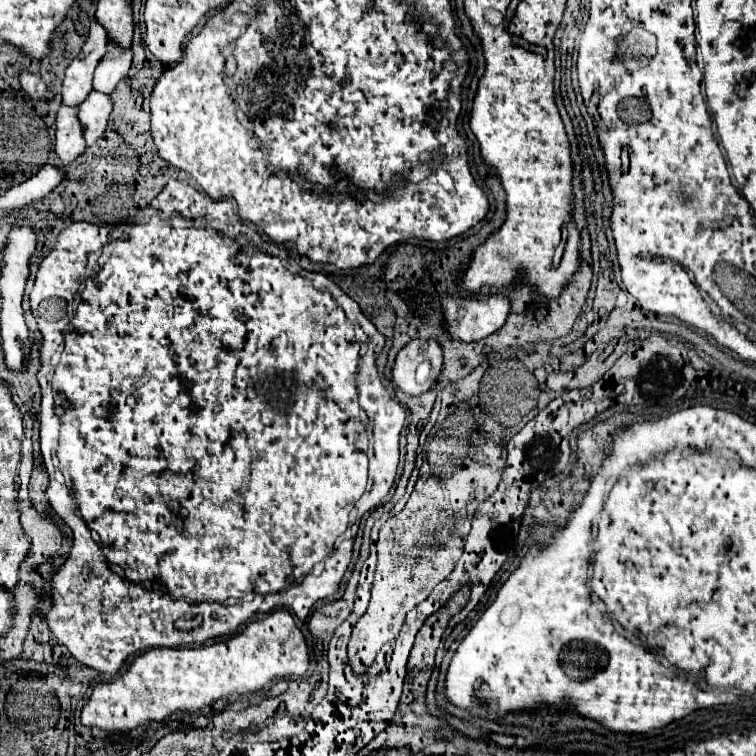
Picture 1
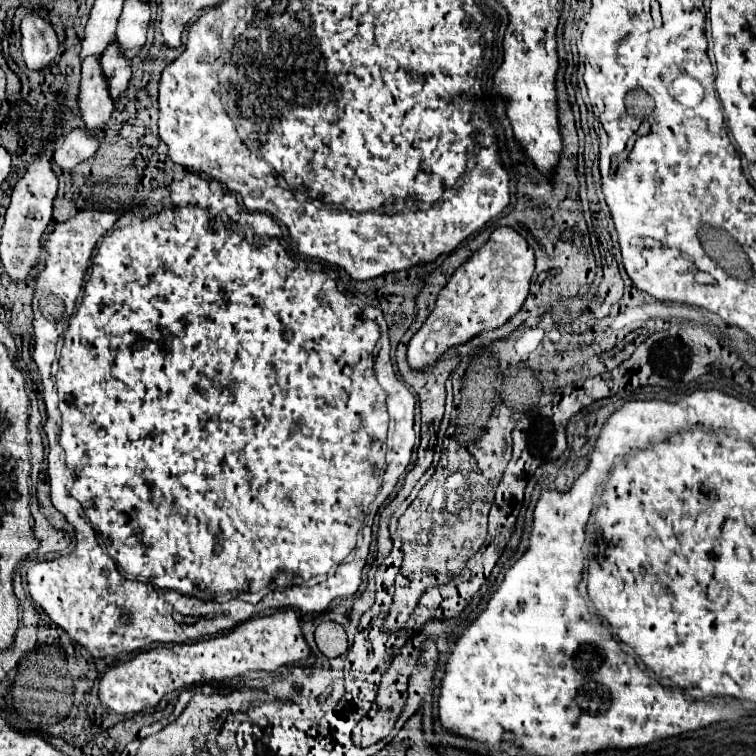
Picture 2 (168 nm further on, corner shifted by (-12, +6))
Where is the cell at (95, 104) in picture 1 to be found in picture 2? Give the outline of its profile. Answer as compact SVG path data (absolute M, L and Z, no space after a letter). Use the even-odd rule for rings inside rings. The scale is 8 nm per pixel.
M112 41L108 45L108 51L104 51L100 61L102 61L102 67L104 67L104 75L108 79L110 95L116 101L128 89L128 81L132 77L130 61L124 59L124 55L120 55L120 45L116 41Z

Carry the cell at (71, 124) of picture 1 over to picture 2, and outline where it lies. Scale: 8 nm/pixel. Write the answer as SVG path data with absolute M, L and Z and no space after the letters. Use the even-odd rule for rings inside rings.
M100 59L82 61L80 83L80 109L88 131L98 131L114 111L112 97L108 95L108 83L100 75Z

